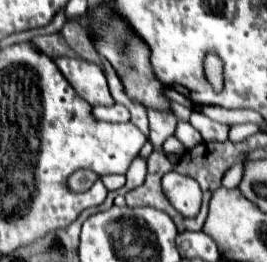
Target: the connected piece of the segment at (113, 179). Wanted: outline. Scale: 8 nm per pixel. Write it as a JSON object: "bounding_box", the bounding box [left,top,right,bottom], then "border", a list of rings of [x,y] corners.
{"bounding_box":[102,175,126,191],"border":[[[104,175],[102,183],[106,185],[108,191],[116,191],[116,189],[120,189],[126,183],[126,177],[124,175]]]}

